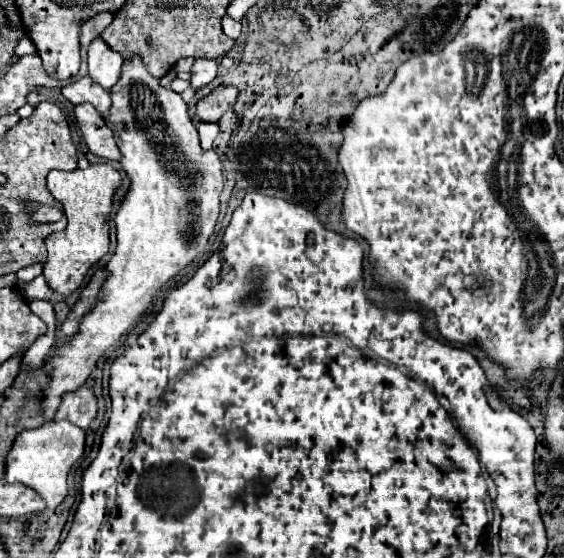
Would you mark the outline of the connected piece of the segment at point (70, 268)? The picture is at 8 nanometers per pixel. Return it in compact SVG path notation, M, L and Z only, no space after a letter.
M89 164L89 168L81 170L51 170L47 174L47 188L57 202L63 204L63 212L67 216L67 228L61 232L53 232L45 238L49 256L45 262L43 276L49 286L67 296L77 290L87 274L87 270L107 254L109 250L109 216L113 210L113 196L121 184L119 172L109 164Z

